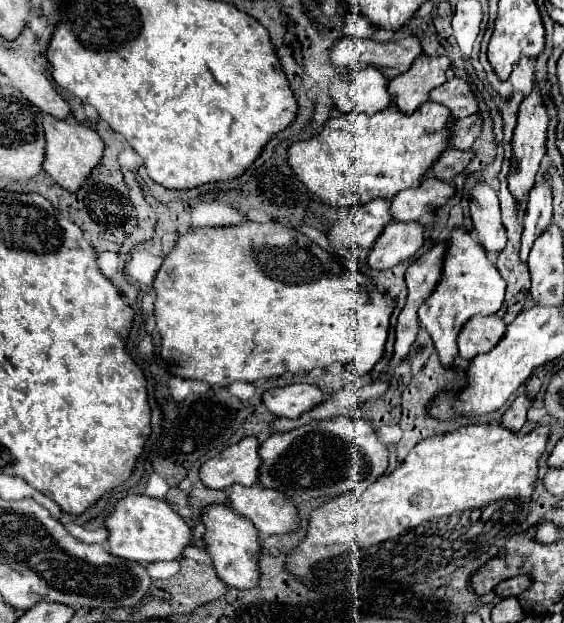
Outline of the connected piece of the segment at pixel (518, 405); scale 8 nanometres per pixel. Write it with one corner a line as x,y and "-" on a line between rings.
519,394
513,400
513,404
507,408
507,412
503,414
501,424
507,430
511,430
511,432
519,432
525,426
525,422
527,422
527,410
529,410
529,406
531,406
529,398
525,394

